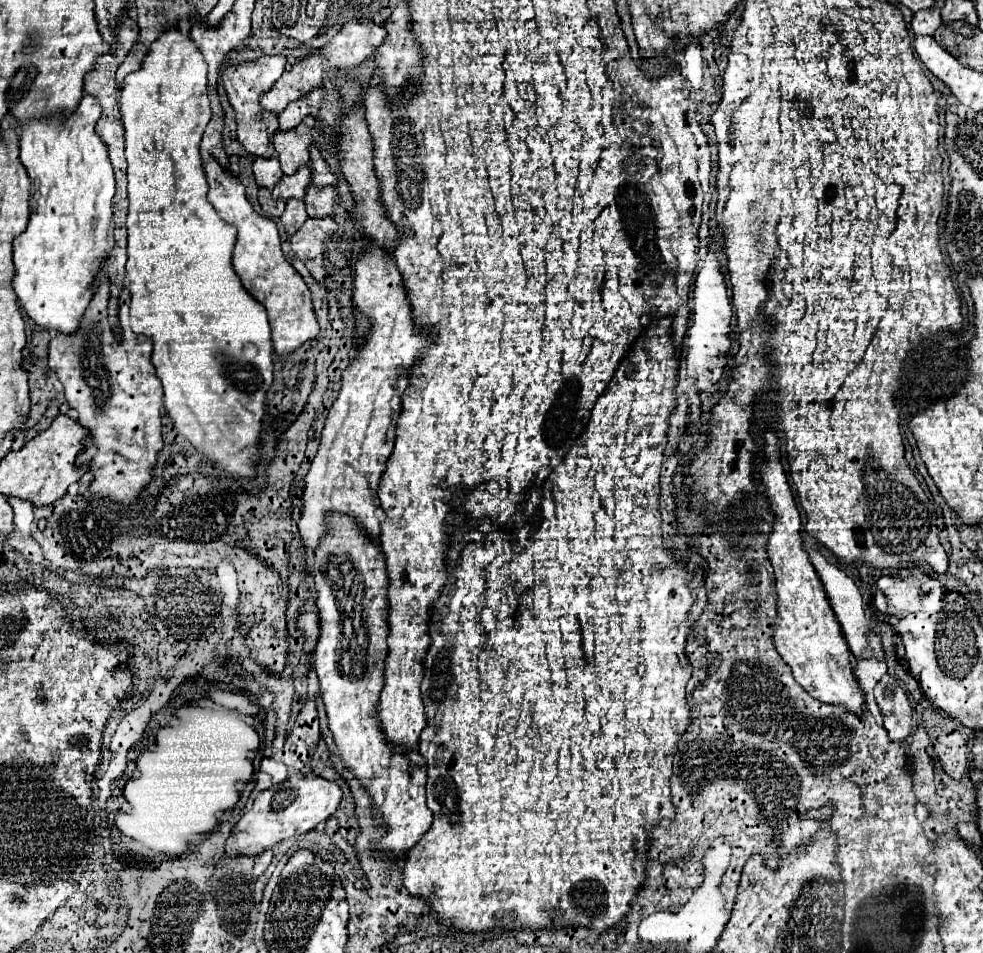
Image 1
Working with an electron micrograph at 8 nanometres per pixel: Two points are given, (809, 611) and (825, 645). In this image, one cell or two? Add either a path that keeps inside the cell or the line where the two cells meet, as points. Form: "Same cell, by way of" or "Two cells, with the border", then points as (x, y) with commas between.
Same cell, by way of (820, 626)

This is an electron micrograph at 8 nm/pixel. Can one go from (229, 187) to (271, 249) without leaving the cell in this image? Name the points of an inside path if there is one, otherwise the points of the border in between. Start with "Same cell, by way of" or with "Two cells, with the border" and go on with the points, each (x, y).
Same cell, by way of (243, 226), (271, 242)

